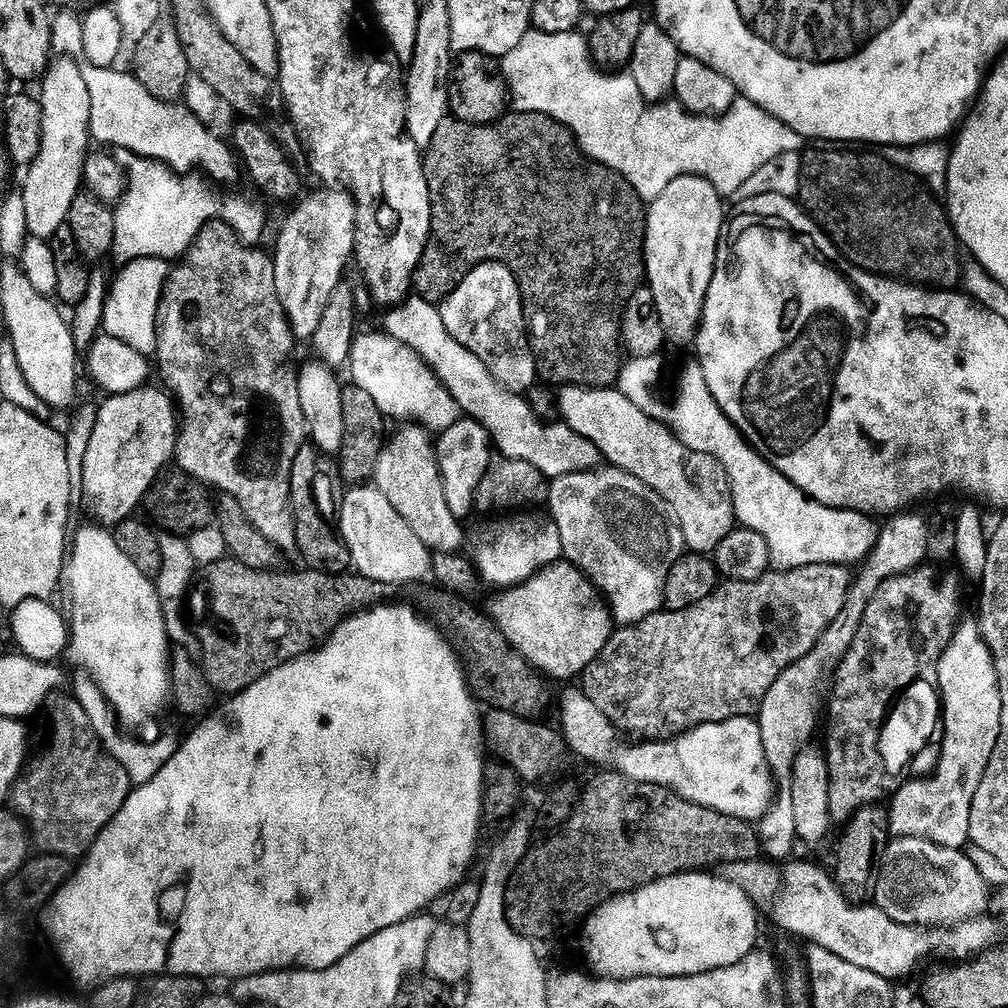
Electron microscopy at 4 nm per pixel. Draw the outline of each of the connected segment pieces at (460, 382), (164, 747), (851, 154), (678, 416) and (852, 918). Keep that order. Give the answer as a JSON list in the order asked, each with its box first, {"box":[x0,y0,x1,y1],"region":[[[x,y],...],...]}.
[{"box":[383,298,602,478],"region":[[[409,298],[399,306],[393,307],[389,312],[392,313],[385,318],[383,331],[420,356],[425,366],[436,375],[444,388],[452,395],[454,402],[460,407],[461,413],[469,420],[477,420],[492,435],[495,451],[503,459],[530,462],[530,466],[534,466],[541,474],[549,478],[601,467],[602,457],[600,451],[594,446],[594,442],[582,438],[563,422],[539,420],[537,416],[533,416],[532,407],[529,406],[523,395],[507,392],[501,388],[486,370],[486,366],[482,366],[482,362],[478,358],[474,358],[474,354],[470,354],[470,350],[466,350],[466,346],[458,343],[450,334],[450,330],[446,330],[446,322],[442,322],[442,314],[437,305],[419,298]]]},{"box":[74,670,177,786],"region":[[[80,670],[74,684],[76,686],[75,699],[79,700],[80,705],[86,710],[86,714],[90,718],[90,726],[94,726],[96,737],[100,740],[103,751],[111,754],[121,766],[126,766],[126,774],[132,779],[133,785],[139,786],[150,782],[154,778],[154,774],[158,774],[162,770],[162,766],[166,766],[166,762],[170,762],[170,758],[176,753],[177,737],[164,736],[161,740],[154,741],[153,744],[143,744],[142,741],[127,736],[126,733],[120,732],[119,726],[121,727],[121,725],[118,723],[113,706],[104,696],[103,690],[96,683],[91,672]]]},{"box":[798,146,962,290],"region":[[[824,146],[821,152],[805,151],[802,156],[802,182],[800,183],[800,194],[798,203],[821,232],[826,233],[832,240],[832,245],[840,251],[841,256],[853,264],[856,268],[861,268],[864,272],[871,272],[874,276],[879,276],[885,280],[898,280],[913,286],[927,286],[932,290],[956,290],[962,284],[962,259],[960,260],[961,245],[952,221],[943,203],[938,204],[937,195],[928,188],[925,179],[921,178],[915,165],[902,162],[892,155],[891,149],[886,146]]]},{"box":[618,355,880,572],"region":[[[659,355],[637,356],[621,367],[618,390],[638,410],[650,418],[663,421],[686,447],[714,457],[726,470],[732,491],[732,505],[741,525],[766,538],[768,559],[773,569],[785,572],[811,564],[859,565],[868,559],[880,536],[880,528],[873,517],[863,512],[847,512],[841,508],[822,506],[801,488],[794,487],[774,465],[752,449],[730,422],[730,418],[714,402],[710,386],[702,374],[699,360],[692,358],[680,376],[680,389],[672,408],[656,397],[656,379],[660,376]]]},{"box":[774,860,997,982],"region":[[[796,860],[785,863],[782,868],[784,885],[782,895],[774,903],[776,920],[792,936],[801,936],[809,945],[817,944],[830,950],[831,954],[844,958],[859,969],[868,970],[878,974],[891,982],[900,982],[903,976],[908,976],[927,956],[937,956],[940,962],[968,962],[973,958],[989,951],[996,940],[997,921],[992,918],[973,918],[971,920],[959,920],[956,924],[947,926],[921,926],[915,928],[909,924],[894,922],[881,908],[865,906],[864,904],[853,904],[846,899],[842,890],[838,890],[835,879],[828,876],[816,864],[808,860]]]}]

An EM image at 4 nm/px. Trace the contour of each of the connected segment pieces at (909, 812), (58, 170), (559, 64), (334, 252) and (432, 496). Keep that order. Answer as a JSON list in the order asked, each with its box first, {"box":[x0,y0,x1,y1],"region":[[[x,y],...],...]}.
[{"box":[886,619,1002,850],"region":[[[965,619],[957,628],[950,646],[946,646],[940,665],[936,668],[936,684],[944,699],[944,741],[940,744],[940,761],[936,764],[936,773],[925,780],[909,779],[904,783],[891,797],[892,809],[886,813],[886,819],[893,837],[913,836],[943,848],[964,850],[970,844],[970,806],[974,806],[974,794],[978,794],[978,786],[982,786],[982,774],[986,774],[986,766],[990,766],[990,758],[994,754],[994,746],[998,746],[1002,726],[1000,683],[996,681],[992,657],[984,647],[980,626],[975,619]]]},{"box":[23,58,90,241],"region":[[[60,58],[43,77],[44,89],[38,93],[42,108],[42,146],[38,150],[38,158],[23,173],[24,201],[26,202],[26,226],[29,237],[37,240],[51,241],[58,229],[65,227],[70,214],[70,206],[77,200],[79,188],[82,188],[84,164],[90,155],[90,92],[84,81],[81,65],[76,65],[72,58]]]},{"box":[502,30,805,202],"region":[[[535,30],[525,34],[522,42],[502,58],[511,107],[517,112],[537,112],[566,125],[588,159],[597,160],[626,178],[645,202],[656,200],[674,178],[683,176],[703,176],[721,198],[735,197],[736,191],[766,162],[805,147],[804,137],[790,130],[786,122],[769,116],[766,110],[743,98],[737,98],[723,116],[694,116],[679,102],[645,102],[632,75],[605,74],[596,67],[587,39],[580,35],[579,31],[546,34]]]},{"box":[274,190,356,342],"region":[[[338,190],[320,192],[314,200],[301,199],[295,205],[297,208],[285,222],[274,251],[278,298],[292,327],[292,335],[300,342],[311,341],[314,330],[318,330],[330,294],[341,287],[344,267],[350,264],[356,250],[356,205],[347,193]]]},{"box":[374,422,466,553],"region":[[[415,422],[405,423],[405,428],[400,428],[396,433],[387,437],[382,454],[378,458],[378,466],[376,467],[376,474],[374,477],[375,487],[379,488],[382,494],[386,494],[386,498],[390,498],[390,506],[394,506],[394,510],[398,510],[398,514],[402,514],[402,518],[406,518],[406,526],[410,526],[410,530],[414,530],[414,534],[418,534],[418,538],[422,538],[422,542],[432,552],[444,551],[459,553],[462,546],[466,544],[466,536],[464,540],[464,527],[465,525],[458,519],[454,518],[454,514],[450,514],[450,506],[446,506],[446,490],[442,490],[442,474],[440,473],[440,463],[436,460],[436,445],[433,437],[429,431]]]}]

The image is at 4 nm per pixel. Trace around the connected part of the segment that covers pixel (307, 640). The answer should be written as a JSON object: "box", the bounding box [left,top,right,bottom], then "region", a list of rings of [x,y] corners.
{"box":[198,558,386,694],"region":[[[223,558],[208,568],[212,595],[212,624],[198,628],[204,651],[202,671],[213,689],[227,694],[244,692],[278,666],[309,655],[349,616],[385,599],[386,585],[359,574],[331,576],[325,572],[254,570]]]}

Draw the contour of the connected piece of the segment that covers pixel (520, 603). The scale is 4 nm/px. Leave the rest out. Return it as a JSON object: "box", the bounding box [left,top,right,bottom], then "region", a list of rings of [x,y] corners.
{"box":[490,560,614,681],"region":[[[565,560],[556,561],[550,567],[536,572],[523,584],[513,585],[498,595],[500,596],[493,602],[490,609],[492,620],[502,630],[506,640],[535,668],[553,681],[581,677],[585,669],[605,648],[606,642],[614,631],[613,617],[605,599],[577,567]]]}

